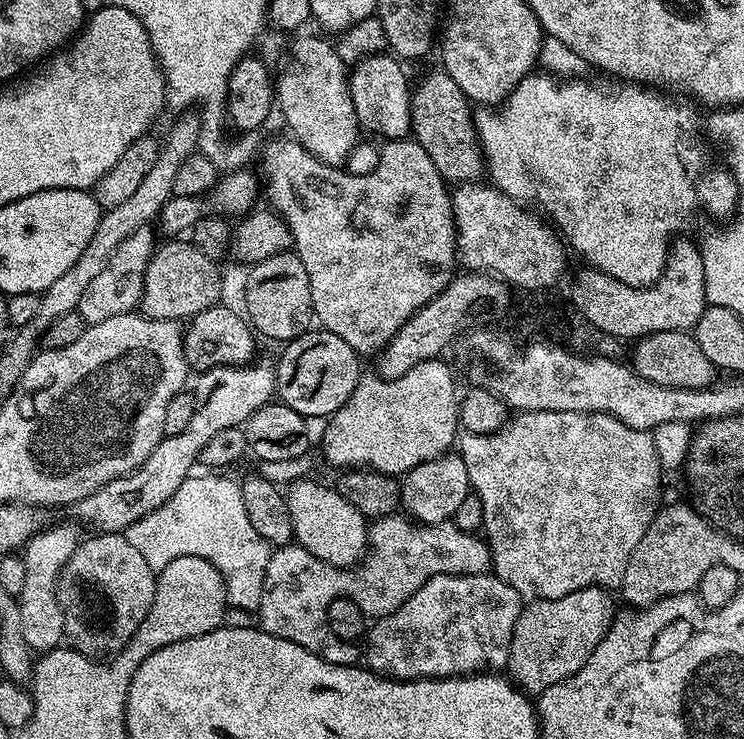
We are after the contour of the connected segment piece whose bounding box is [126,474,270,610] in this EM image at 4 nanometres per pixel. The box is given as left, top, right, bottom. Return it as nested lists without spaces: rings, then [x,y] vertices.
[[[224,474],[204,475],[208,476],[189,476],[178,490],[174,490],[174,498],[158,506],[158,510],[138,518],[138,522],[126,529],[128,540],[146,558],[147,565],[159,573],[166,566],[164,556],[180,552],[180,524],[196,524],[196,528],[192,528],[192,552],[200,552],[198,558],[208,559],[221,572],[229,605],[259,609],[270,545],[258,530],[254,530],[250,517],[246,515],[240,484],[227,480]]]

